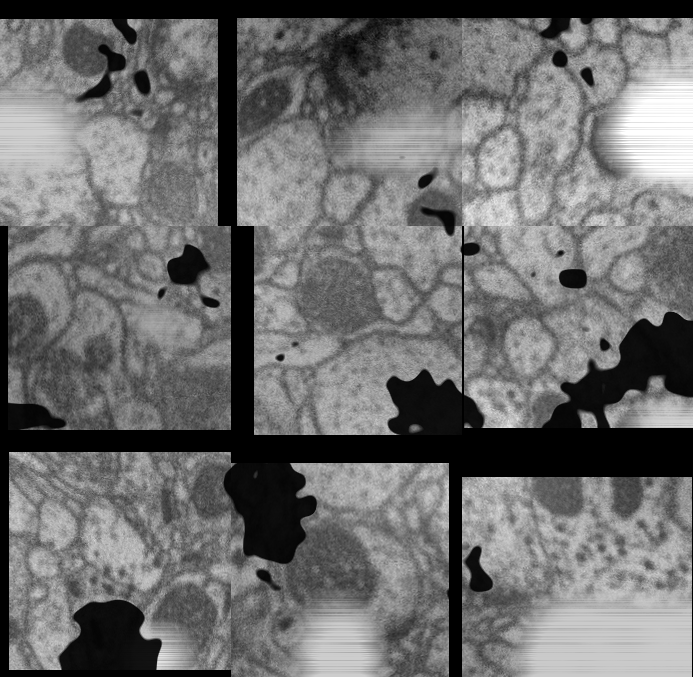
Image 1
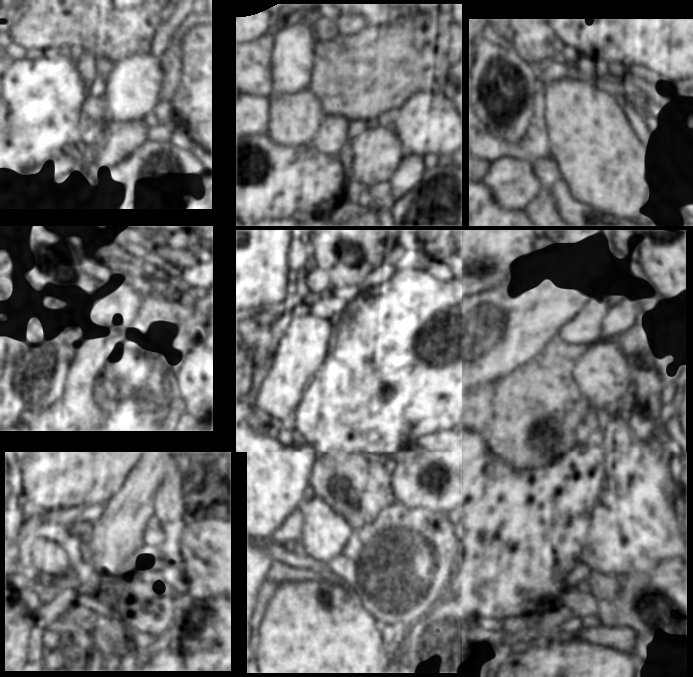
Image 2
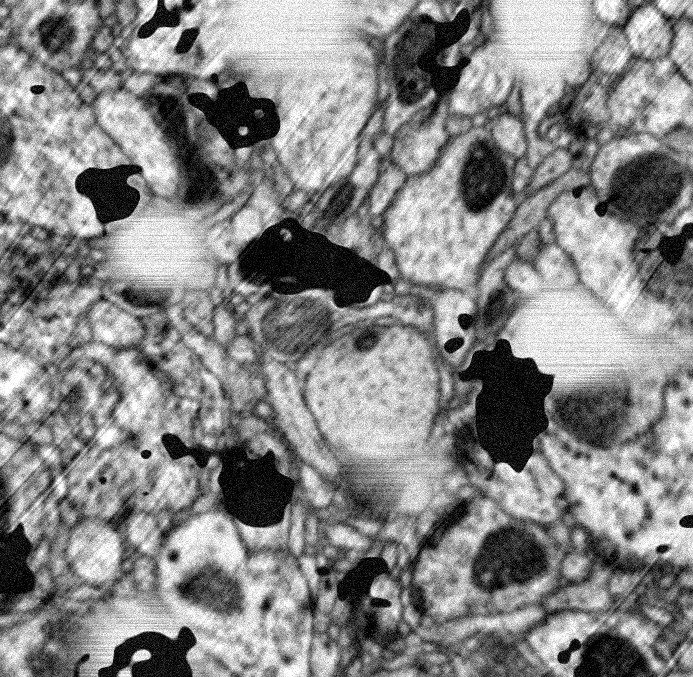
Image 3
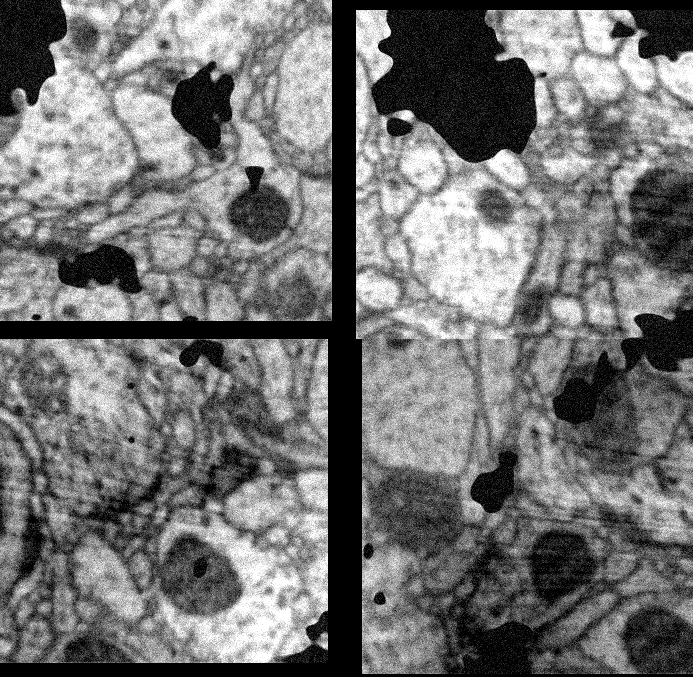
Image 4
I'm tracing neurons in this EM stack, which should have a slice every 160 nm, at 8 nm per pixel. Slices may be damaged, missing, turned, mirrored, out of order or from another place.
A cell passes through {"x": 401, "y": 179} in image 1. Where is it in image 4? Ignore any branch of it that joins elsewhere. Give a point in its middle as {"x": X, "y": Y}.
{"x": 469, "y": 245}

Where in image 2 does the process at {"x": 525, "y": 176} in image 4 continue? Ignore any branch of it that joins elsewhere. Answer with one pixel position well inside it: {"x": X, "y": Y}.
{"x": 411, "y": 168}

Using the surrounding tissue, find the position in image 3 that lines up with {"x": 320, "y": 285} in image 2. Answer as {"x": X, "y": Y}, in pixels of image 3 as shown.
{"x": 93, "y": 53}

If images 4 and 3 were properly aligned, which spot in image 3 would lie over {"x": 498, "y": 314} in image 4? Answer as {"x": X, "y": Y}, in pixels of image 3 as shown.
{"x": 470, "y": 296}

